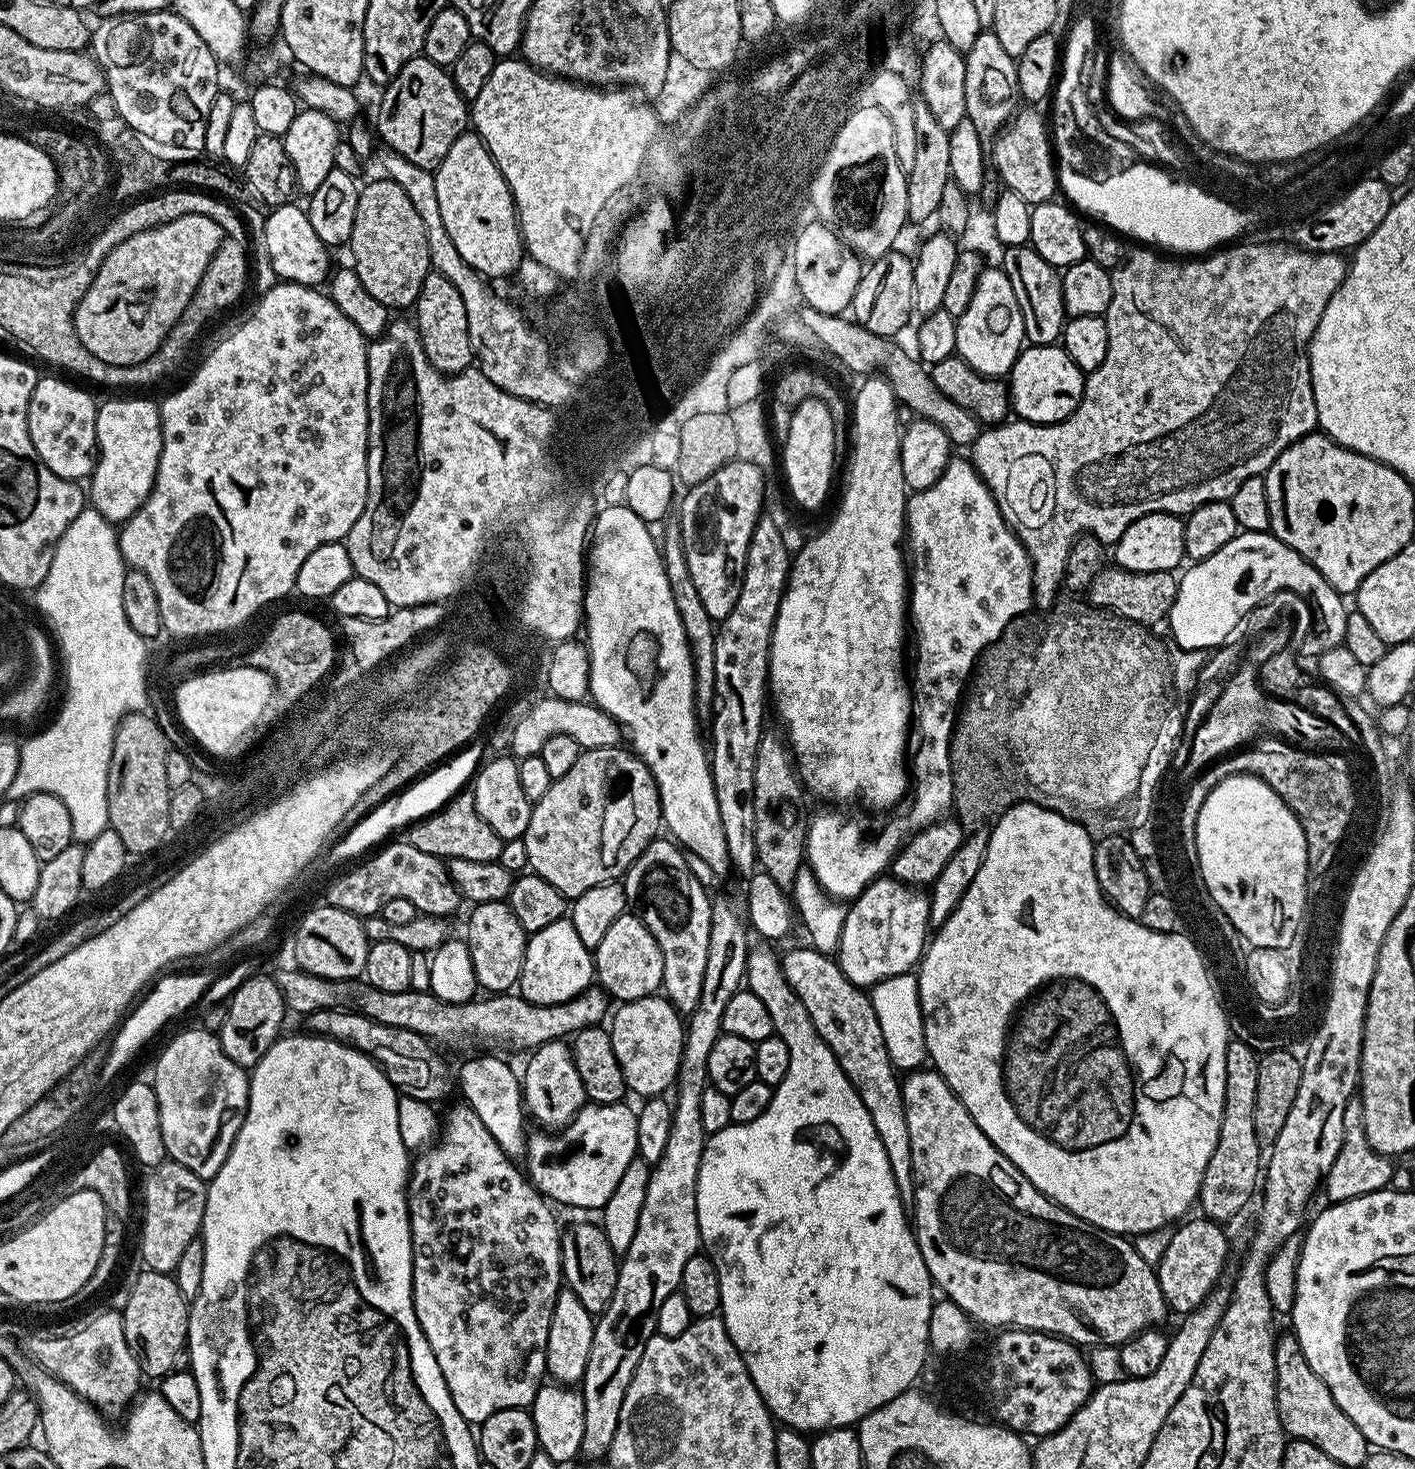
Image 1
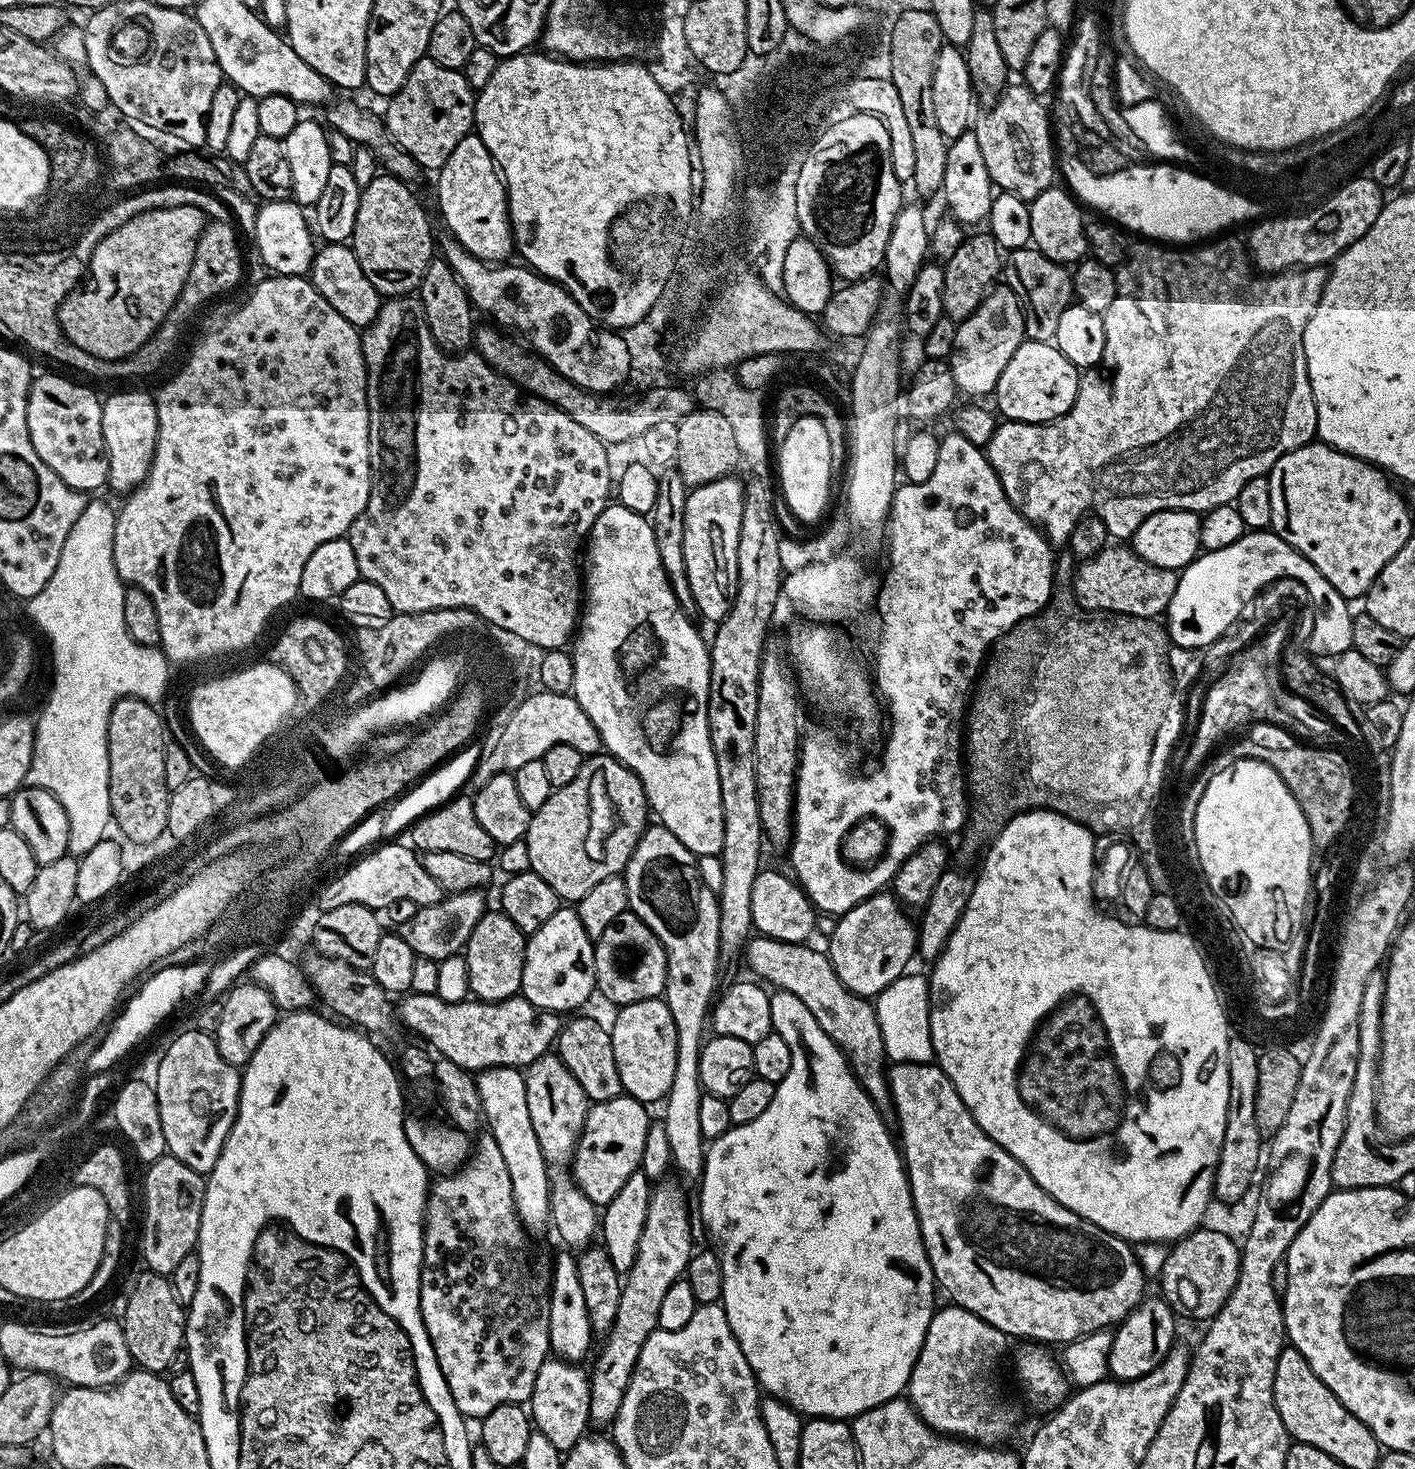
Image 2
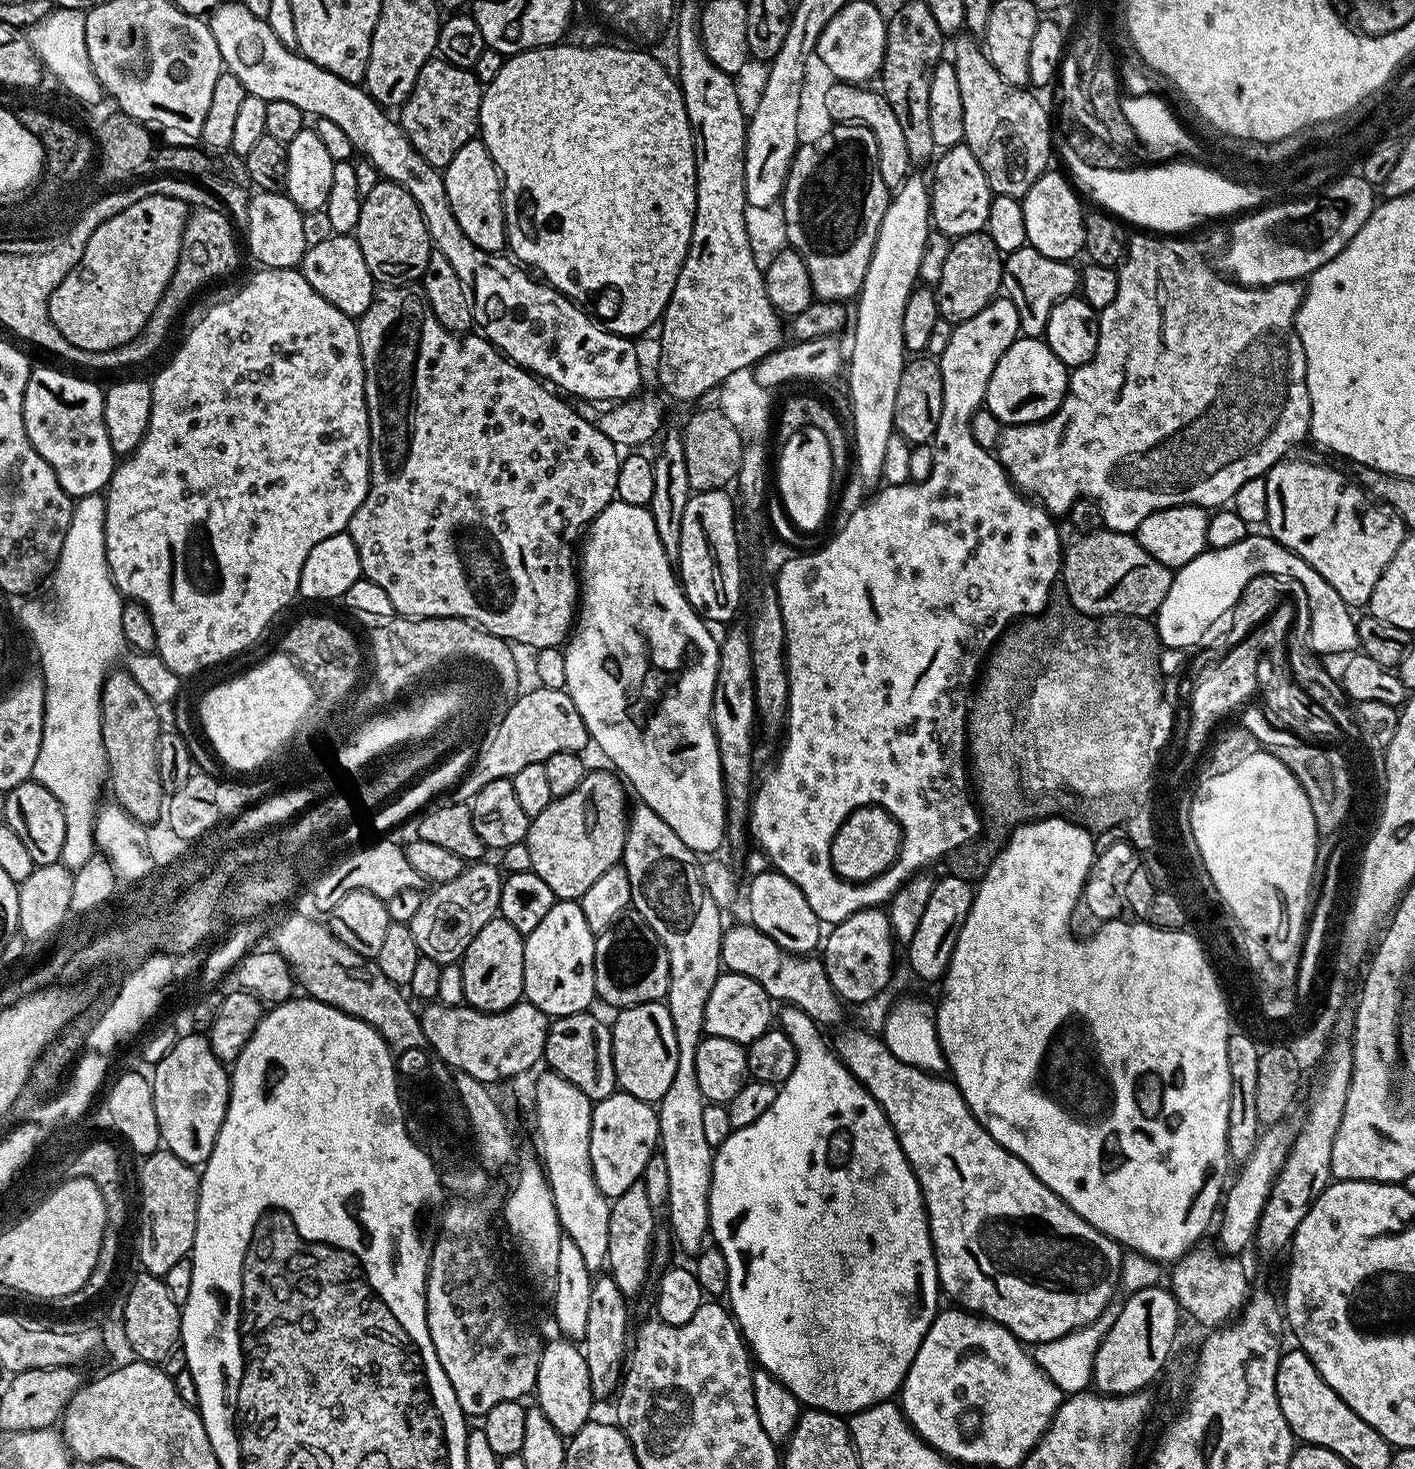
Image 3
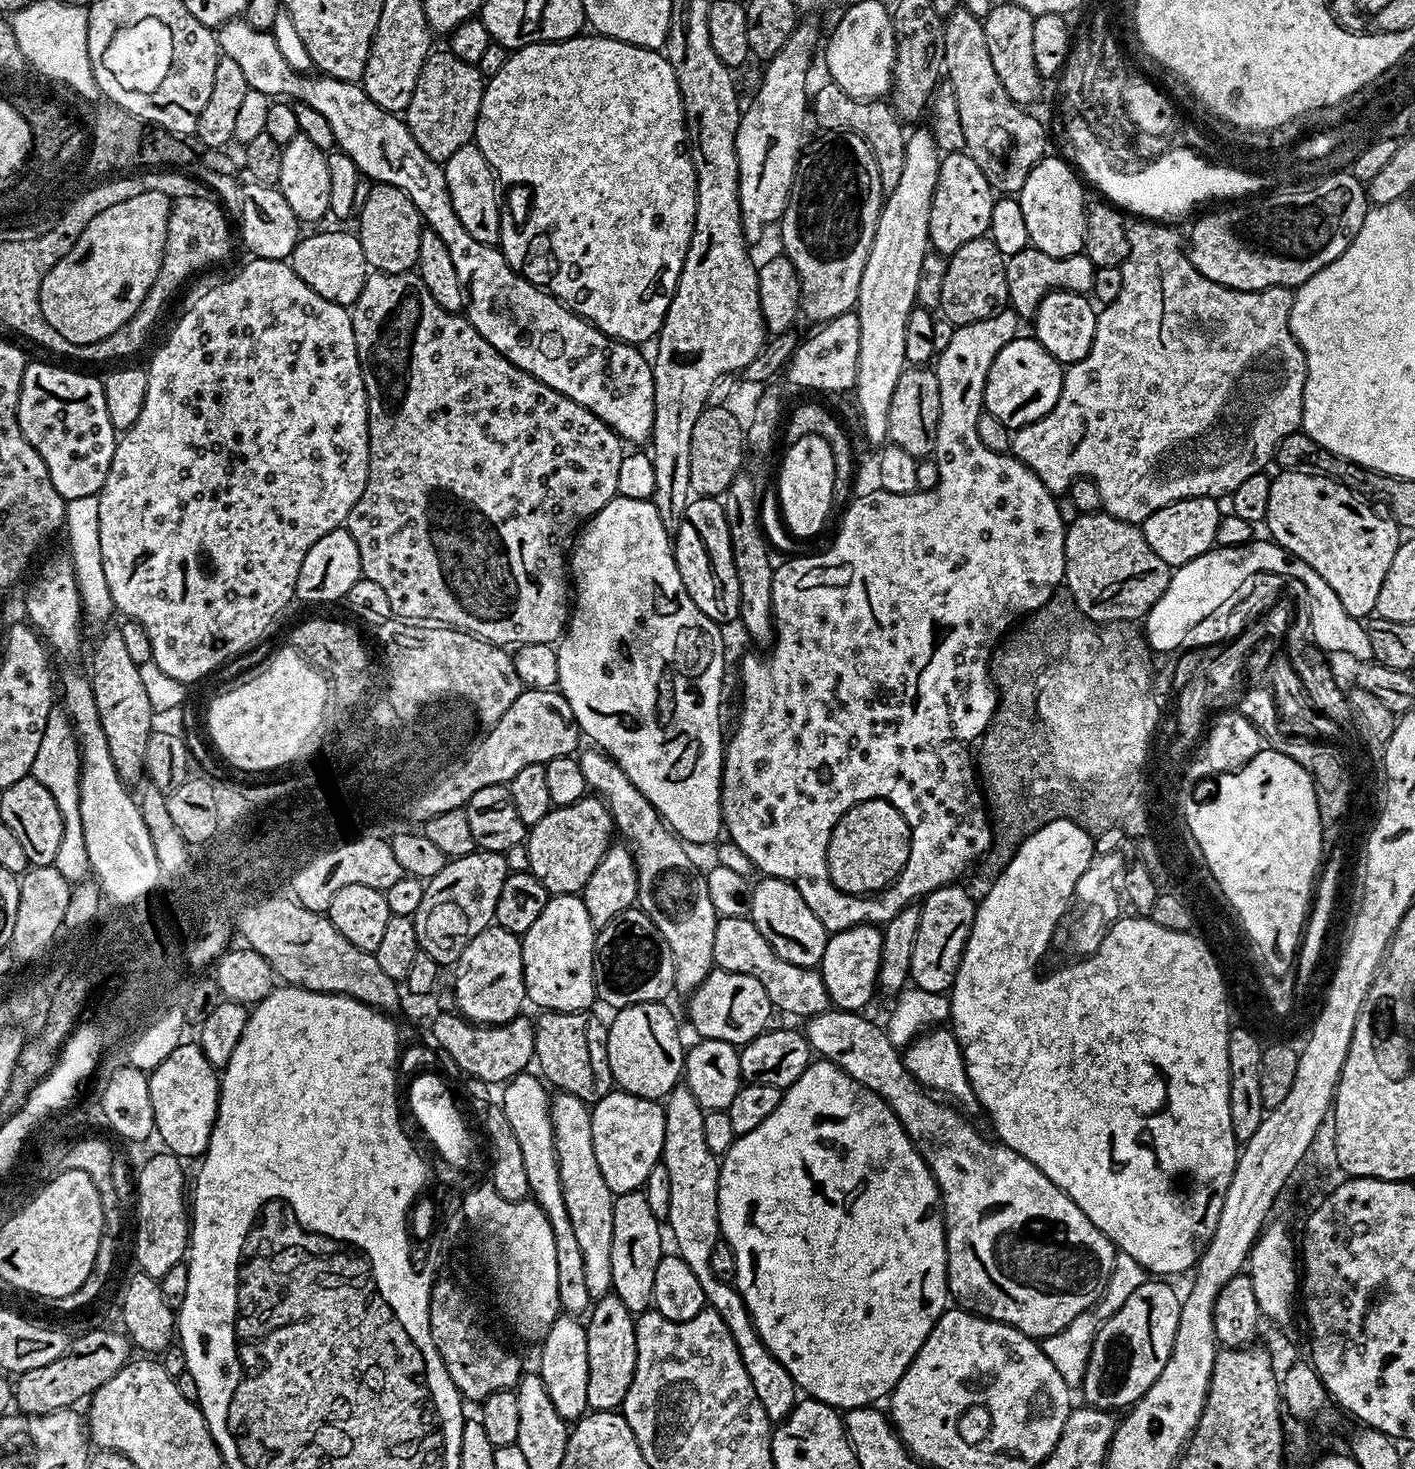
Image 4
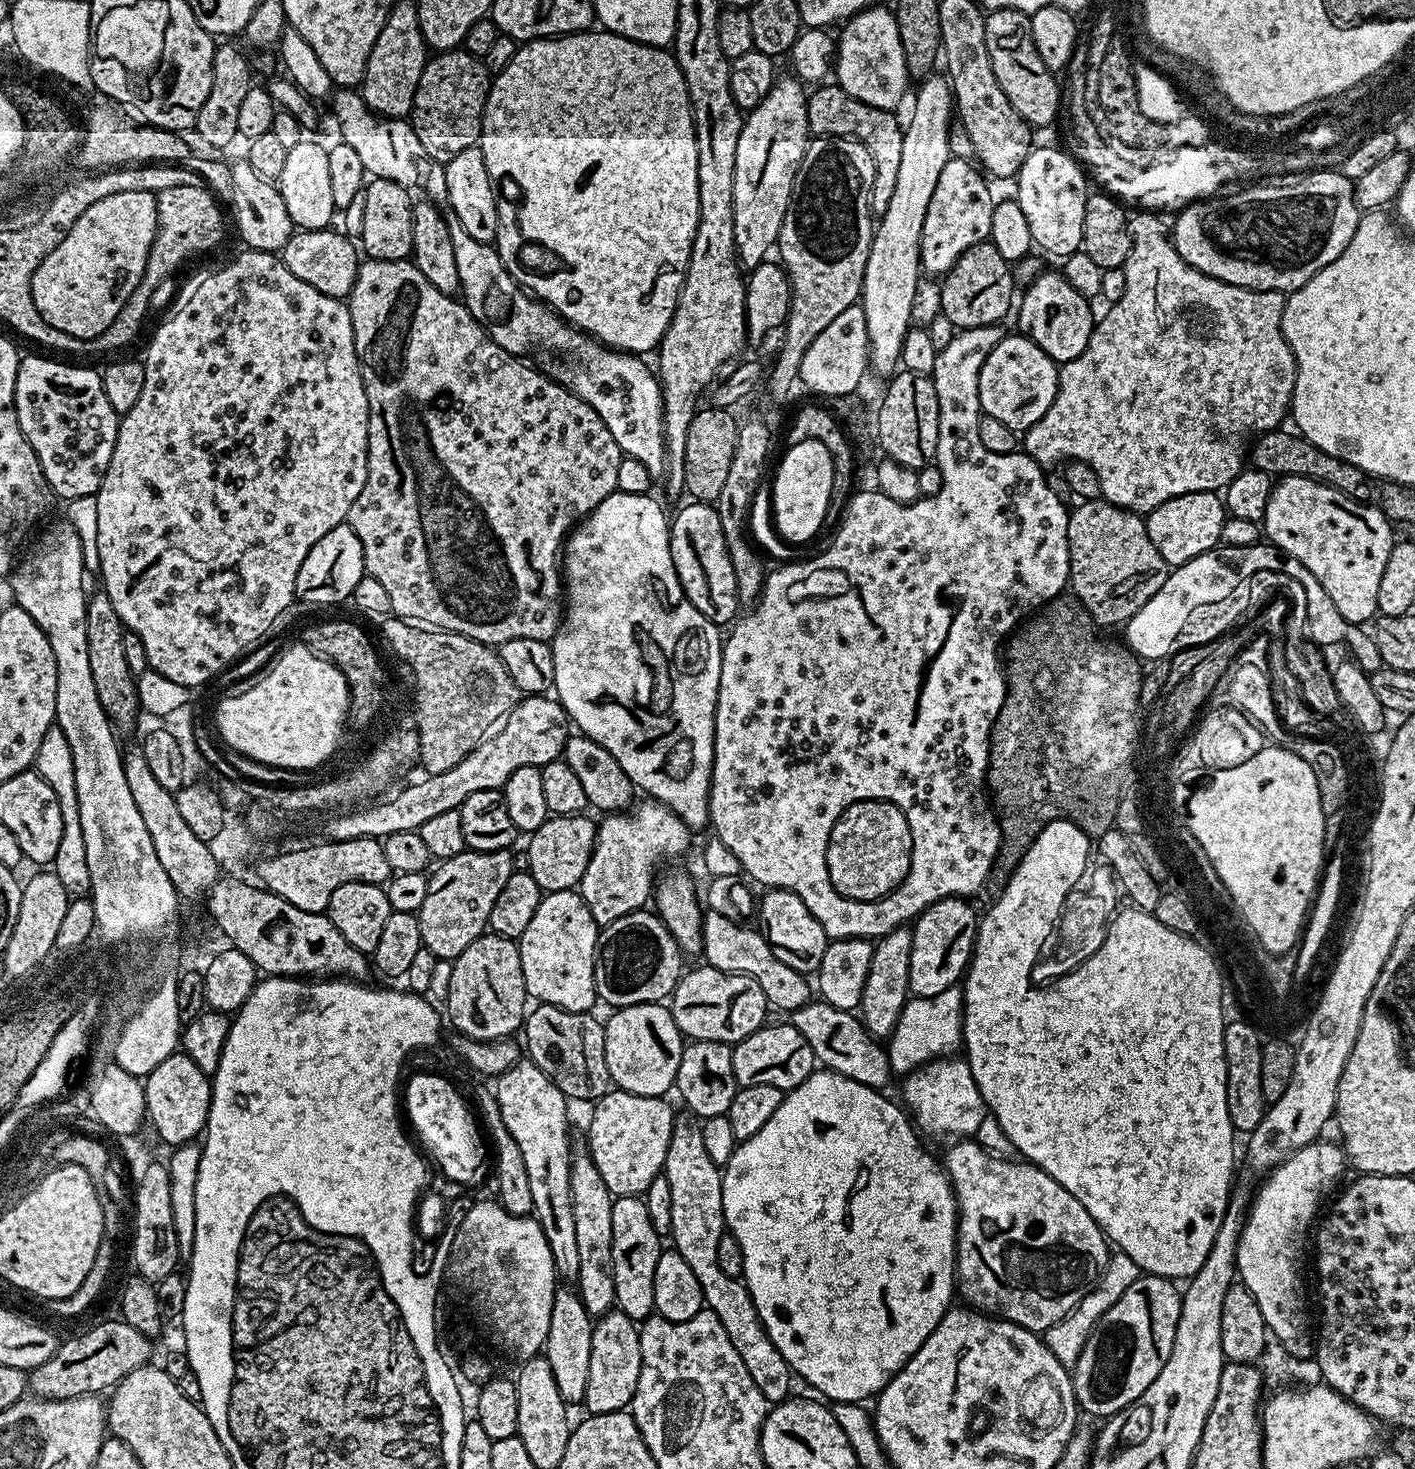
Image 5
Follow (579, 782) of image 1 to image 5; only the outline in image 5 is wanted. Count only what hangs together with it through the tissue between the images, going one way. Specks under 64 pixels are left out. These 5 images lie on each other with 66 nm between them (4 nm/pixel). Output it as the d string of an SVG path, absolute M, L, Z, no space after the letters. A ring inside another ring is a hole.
M588 814L552 816L527 837L526 851L530 858L530 872L541 890L545 893L567 892L579 885L596 845L597 827L597 821L592 821Z

